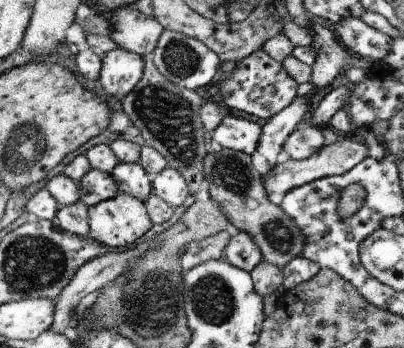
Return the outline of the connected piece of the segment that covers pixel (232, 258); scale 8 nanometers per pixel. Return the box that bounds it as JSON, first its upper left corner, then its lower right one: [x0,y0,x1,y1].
[222,231,262,272]

